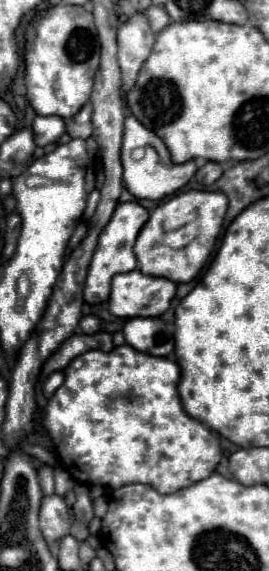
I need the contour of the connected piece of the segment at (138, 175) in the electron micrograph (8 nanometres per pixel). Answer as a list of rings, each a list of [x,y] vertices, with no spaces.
[[[128,115],[124,121],[124,141],[120,157],[124,169],[124,187],[136,199],[164,199],[182,189],[198,169],[194,161],[186,161],[180,165],[172,163],[164,141],[154,131],[146,129],[134,115]]]

